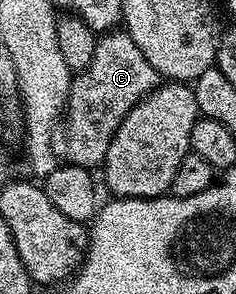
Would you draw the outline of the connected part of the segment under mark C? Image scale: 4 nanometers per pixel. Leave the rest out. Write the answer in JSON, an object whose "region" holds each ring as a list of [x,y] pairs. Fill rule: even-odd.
{"region":[[[124,30],[103,33],[96,41],[90,66],[86,66],[86,70],[72,81],[66,109],[68,137],[64,140],[64,152],[62,148],[63,159],[89,170],[95,169],[95,164],[96,167],[103,165],[110,142],[128,111],[143,96],[149,96],[161,80],[162,77],[138,50],[128,33]]]}

